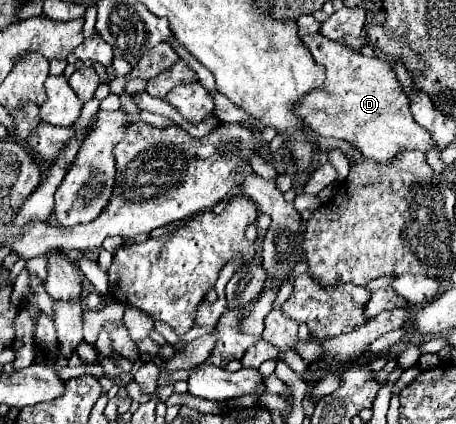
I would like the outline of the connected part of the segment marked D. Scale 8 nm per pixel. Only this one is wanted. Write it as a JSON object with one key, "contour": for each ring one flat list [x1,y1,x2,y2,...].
{"contour":[[322,34,304,36,302,42,308,46,314,62,326,70,324,84,310,90,298,106,294,106,294,114,304,126,320,136,350,142,364,154,364,158,376,162,390,162,404,148,420,152,436,148,430,134,414,122,408,98,400,88,396,72,386,60,366,58,358,50,346,48,340,42,328,42]]}

